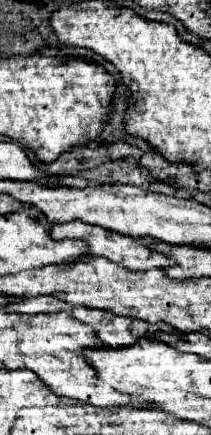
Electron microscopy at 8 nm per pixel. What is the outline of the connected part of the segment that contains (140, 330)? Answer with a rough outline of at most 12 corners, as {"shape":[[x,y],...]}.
{"shape":[[76,307],[72,315],[90,323],[110,347],[132,347],[156,331],[176,333],[168,323]]}

